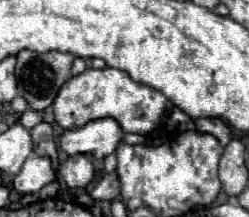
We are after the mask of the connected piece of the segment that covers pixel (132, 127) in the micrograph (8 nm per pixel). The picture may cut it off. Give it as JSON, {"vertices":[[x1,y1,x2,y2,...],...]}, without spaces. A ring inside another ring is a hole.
{"vertices":[[103,67,103,69,85,69,81,75,71,77,57,93,53,101,53,111,55,111,55,121,63,129,77,129,85,125,87,121,93,119,105,119,113,117,125,133,137,133,137,135,149,135,159,127,163,121,167,107,171,109,173,105,169,99,143,85,133,81,125,71,115,69,115,67]]}

